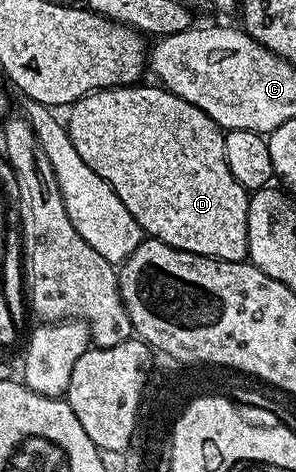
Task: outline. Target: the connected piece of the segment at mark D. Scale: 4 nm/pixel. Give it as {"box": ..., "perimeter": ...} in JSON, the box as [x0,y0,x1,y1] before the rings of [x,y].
{"box":[67,85,251,261],"perimeter":[[[145,85],[94,90],[74,102],[67,127],[75,151],[114,189],[148,237],[199,256],[246,261],[251,194],[227,168],[225,131],[164,86]]]}

